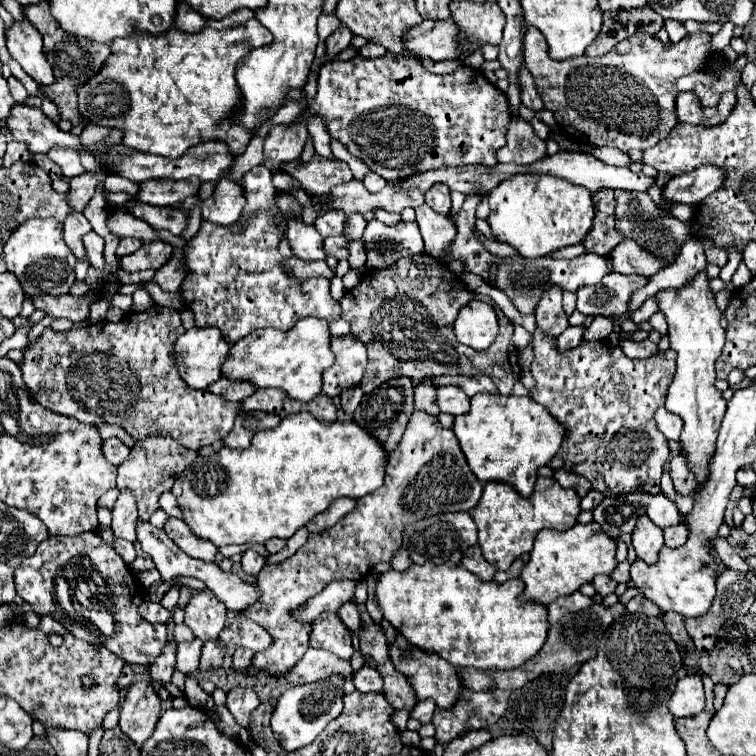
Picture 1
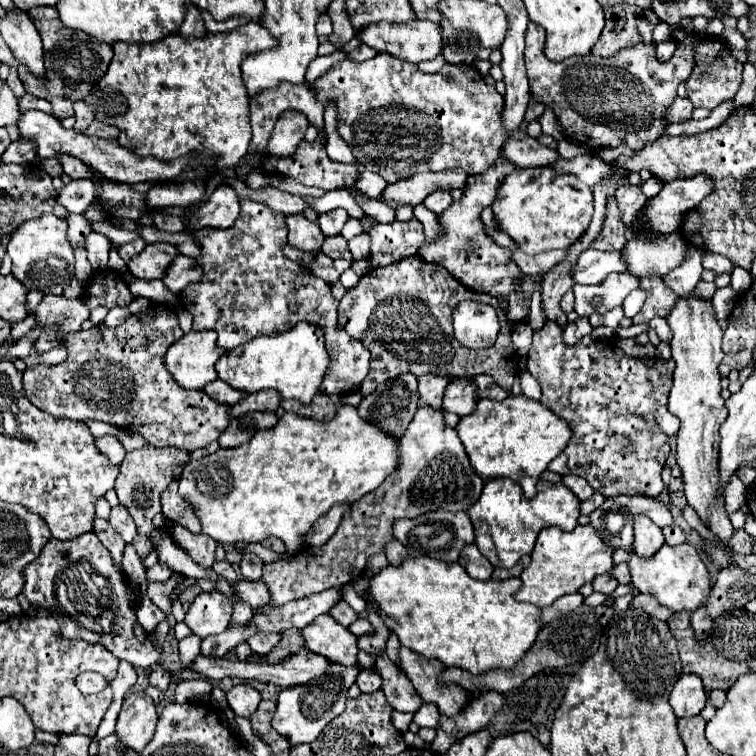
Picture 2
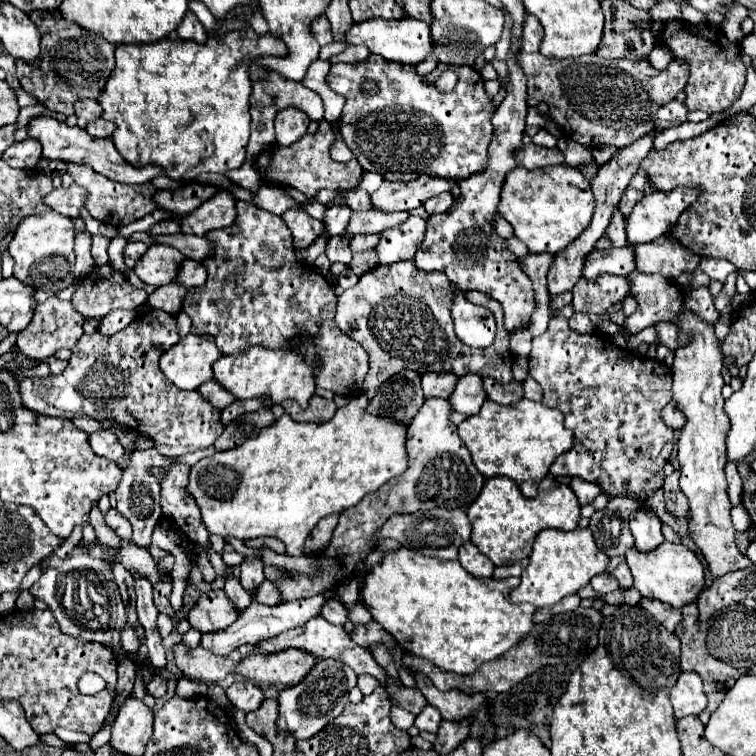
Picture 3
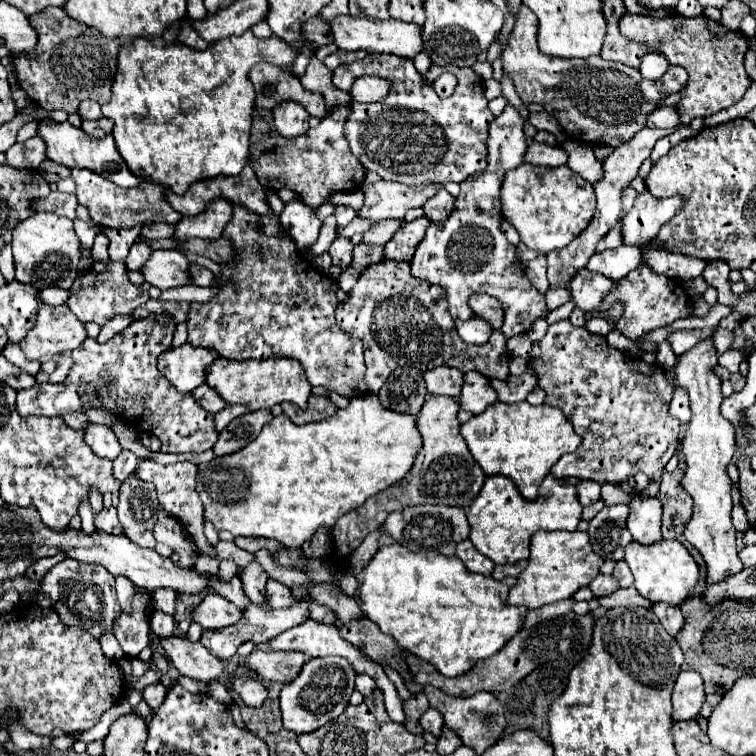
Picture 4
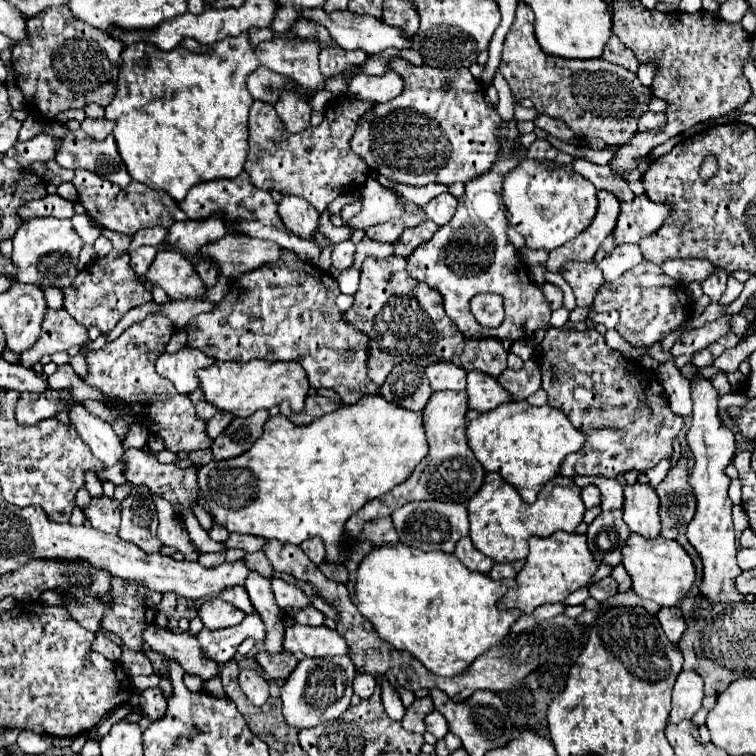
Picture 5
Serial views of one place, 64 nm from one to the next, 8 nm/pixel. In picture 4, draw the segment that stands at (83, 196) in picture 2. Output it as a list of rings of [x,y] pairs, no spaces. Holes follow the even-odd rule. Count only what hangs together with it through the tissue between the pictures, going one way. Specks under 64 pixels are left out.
[[[58,190],[50,192],[46,198],[38,198],[32,204],[34,212],[52,212],[56,216],[66,216],[66,218],[76,218],[76,206],[78,200],[74,194],[62,194]]]

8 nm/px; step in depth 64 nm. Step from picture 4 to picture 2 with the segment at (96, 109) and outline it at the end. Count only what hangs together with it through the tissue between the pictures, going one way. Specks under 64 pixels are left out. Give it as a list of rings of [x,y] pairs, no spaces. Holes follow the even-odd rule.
[[[74,102],[74,116],[76,116],[76,124],[74,124],[74,130],[78,130],[78,132],[82,132],[82,130],[86,130],[90,124],[92,124],[92,120],[94,120],[94,112],[88,108],[88,104],[86,102]]]

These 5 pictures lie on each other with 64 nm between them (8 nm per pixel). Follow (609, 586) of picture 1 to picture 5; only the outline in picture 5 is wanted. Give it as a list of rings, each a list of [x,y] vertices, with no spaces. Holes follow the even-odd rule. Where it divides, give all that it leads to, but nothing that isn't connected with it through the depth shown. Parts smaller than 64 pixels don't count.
[[[608,576],[608,578],[604,578],[604,580],[596,582],[596,584],[592,584],[588,590],[590,590],[590,596],[602,604],[602,602],[606,602],[608,598],[616,596],[616,592],[618,592],[616,586],[618,586],[616,580],[614,580],[612,576]]]

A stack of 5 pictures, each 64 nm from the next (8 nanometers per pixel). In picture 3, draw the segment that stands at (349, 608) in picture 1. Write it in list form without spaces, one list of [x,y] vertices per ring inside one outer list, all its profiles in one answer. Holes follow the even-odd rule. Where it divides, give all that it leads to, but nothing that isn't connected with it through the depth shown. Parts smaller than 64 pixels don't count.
[[[326,602],[324,606],[322,606],[322,610],[320,610],[320,616],[324,618],[324,620],[328,620],[330,624],[338,624],[338,626],[342,626],[344,622],[346,622],[346,608],[340,604],[340,602]]]

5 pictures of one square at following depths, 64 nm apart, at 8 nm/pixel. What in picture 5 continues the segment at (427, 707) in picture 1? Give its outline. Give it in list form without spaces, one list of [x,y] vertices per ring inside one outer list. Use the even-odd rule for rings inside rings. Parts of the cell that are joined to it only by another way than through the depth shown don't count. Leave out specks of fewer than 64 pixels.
[[[438,710],[426,718],[426,726],[428,726],[428,732],[434,734],[438,740],[448,734],[448,722]]]

